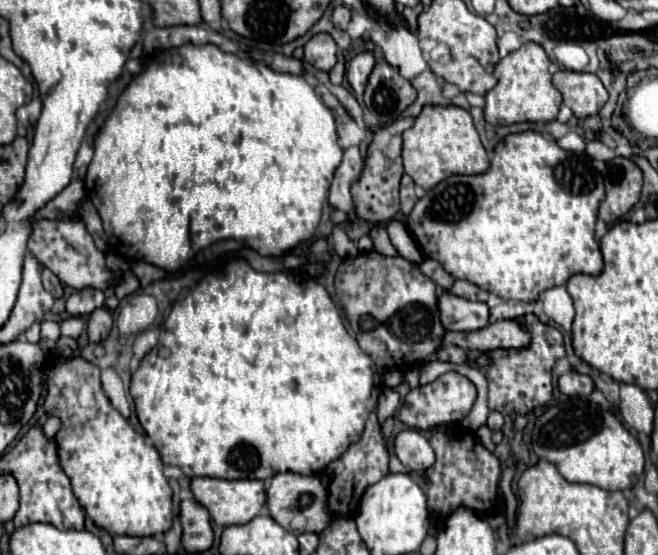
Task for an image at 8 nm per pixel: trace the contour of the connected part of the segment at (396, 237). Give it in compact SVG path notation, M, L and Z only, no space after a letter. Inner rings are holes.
M390 220L388 226L386 226L386 230L388 230L388 236L390 236L392 246L398 250L398 254L402 258L406 258L406 260L410 260L414 264L420 264L420 260L424 260L424 256L420 254L418 246L414 244L412 236L408 234L406 226L400 220Z

